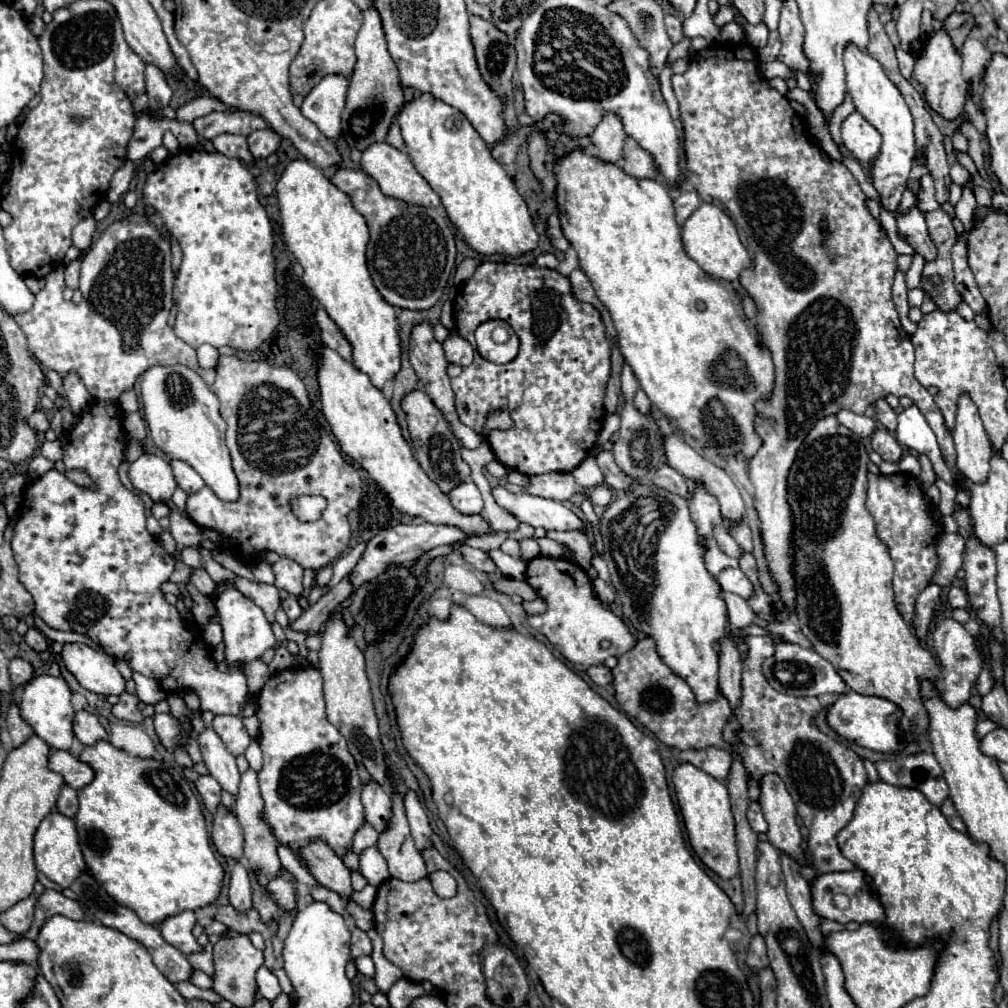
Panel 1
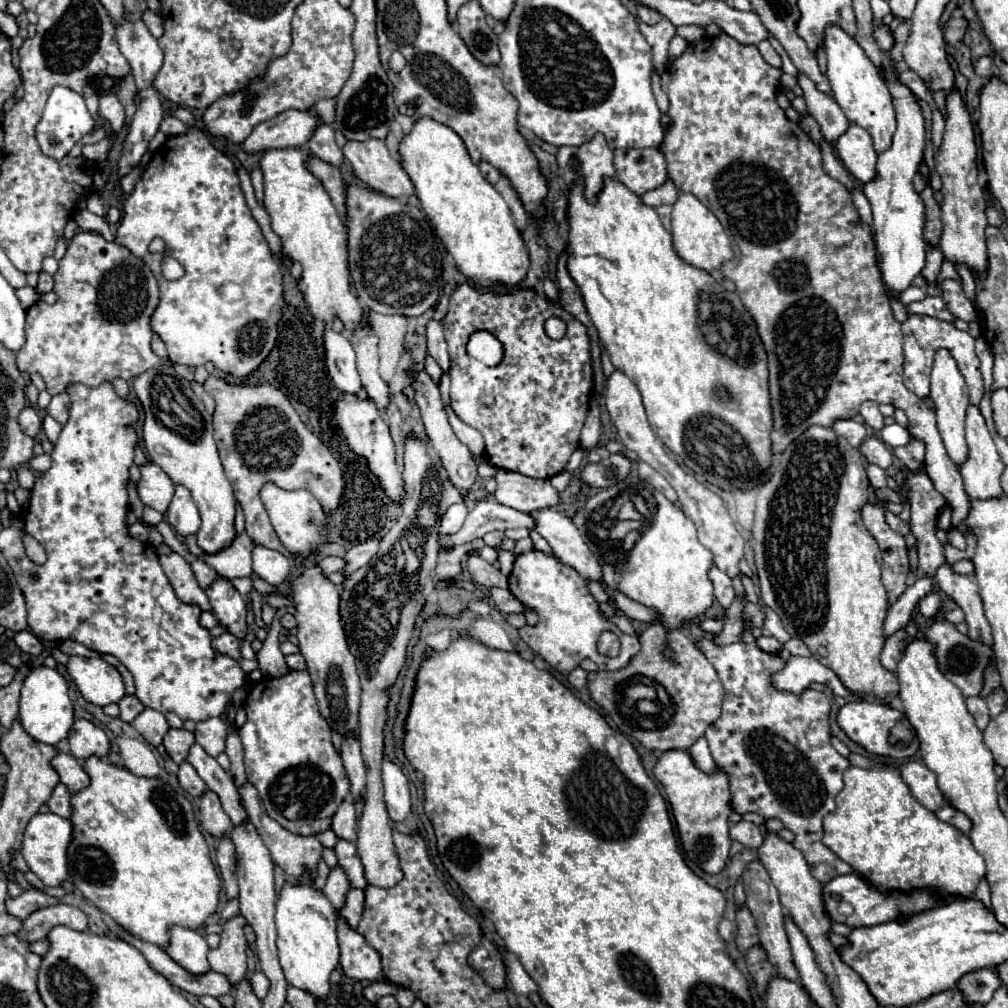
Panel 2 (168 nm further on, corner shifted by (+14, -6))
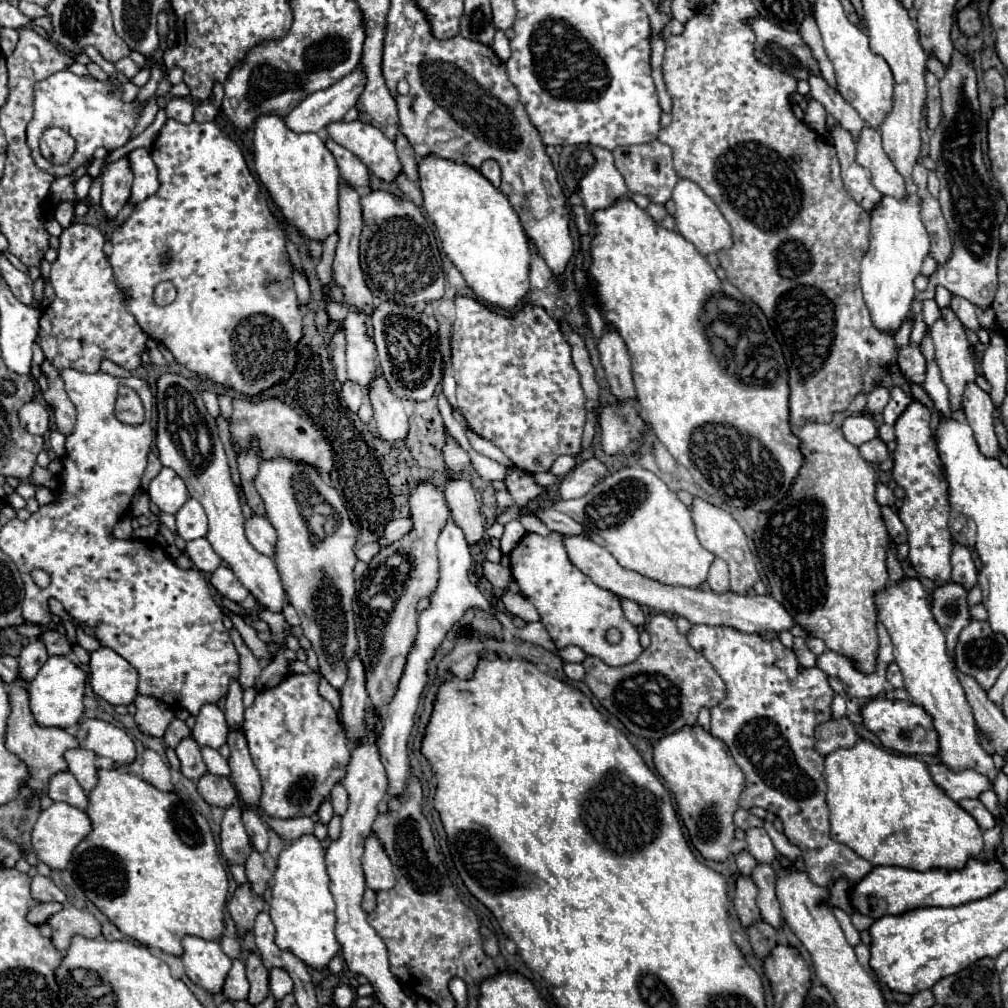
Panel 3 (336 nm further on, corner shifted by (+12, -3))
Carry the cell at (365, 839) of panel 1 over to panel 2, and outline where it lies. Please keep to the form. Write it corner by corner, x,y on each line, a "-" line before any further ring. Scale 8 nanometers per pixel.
351,795
345,797
345,801
341,803
341,807
337,809
337,813
333,815
333,823
331,823
331,829
335,831
335,835
339,839
345,839
345,841
351,841
355,843
357,841
357,809
355,809
355,801
351,799

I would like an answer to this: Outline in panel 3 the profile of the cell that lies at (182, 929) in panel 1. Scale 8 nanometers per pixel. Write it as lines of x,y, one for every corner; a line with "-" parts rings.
195,936
183,938
183,964
193,984
217,996
223,992
225,978
231,970
231,958
221,950
217,942
209,942

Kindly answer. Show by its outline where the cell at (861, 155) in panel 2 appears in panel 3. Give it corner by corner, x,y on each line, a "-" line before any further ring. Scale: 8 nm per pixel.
863,128
859,140
857,140
857,162
865,168
869,168
873,176
873,186
893,198
905,198
905,182
903,176
895,170
893,162
885,154
879,138
879,130

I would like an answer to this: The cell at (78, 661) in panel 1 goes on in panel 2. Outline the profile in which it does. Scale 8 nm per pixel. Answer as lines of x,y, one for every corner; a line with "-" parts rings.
69,657
67,673
75,681
83,699
99,707
119,703
121,697
125,695
119,671
105,663
103,659

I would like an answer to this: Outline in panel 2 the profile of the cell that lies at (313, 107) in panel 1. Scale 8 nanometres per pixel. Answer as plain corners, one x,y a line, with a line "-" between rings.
319,125
313,137
307,141
307,147
313,155
317,155
319,159
331,165
341,165
343,161
343,153
335,143
335,131
331,125

